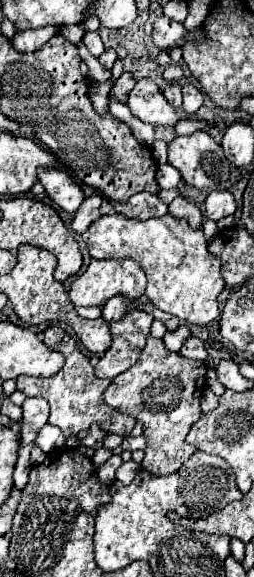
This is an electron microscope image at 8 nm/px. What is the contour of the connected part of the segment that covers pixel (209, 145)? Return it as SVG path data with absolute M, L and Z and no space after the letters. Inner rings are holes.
M196 131L186 137L176 137L168 143L168 163L176 167L182 175L182 181L190 187L198 189L218 189L222 183L228 181L230 163L224 157L224 151L206 131Z

